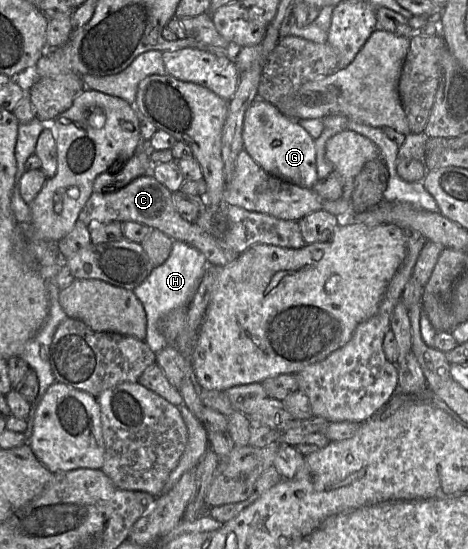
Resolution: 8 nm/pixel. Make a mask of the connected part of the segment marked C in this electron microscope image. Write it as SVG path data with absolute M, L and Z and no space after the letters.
M151 174L142 175L114 192L98 193L94 191L80 212L78 221L87 226L113 221L139 222L164 232L174 241L179 240L193 246L206 257L209 264L220 267L230 264L239 256L234 251L223 247L217 239L195 223L184 220L174 206L172 192Z

